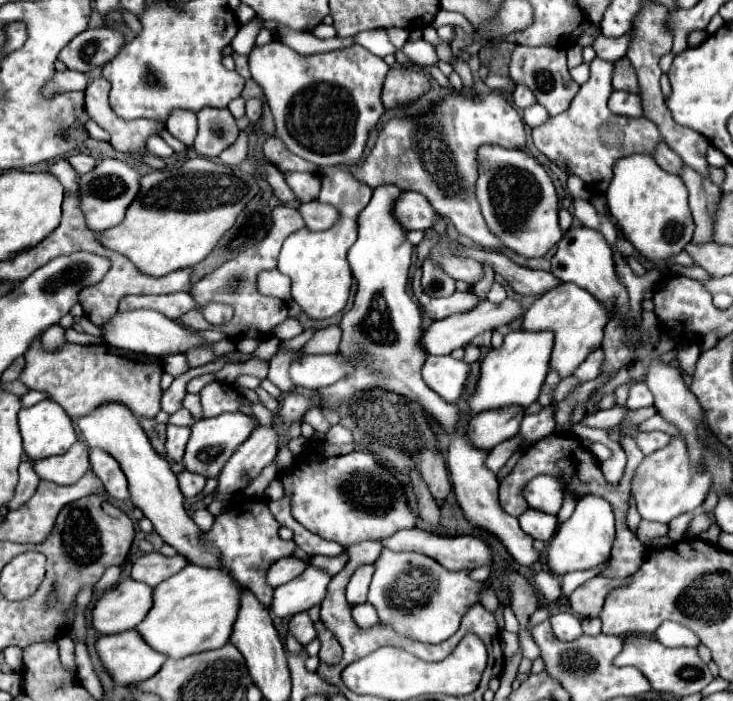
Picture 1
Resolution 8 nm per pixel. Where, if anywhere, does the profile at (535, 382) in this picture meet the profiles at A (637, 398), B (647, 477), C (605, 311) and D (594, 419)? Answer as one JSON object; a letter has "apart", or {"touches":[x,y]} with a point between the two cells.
{"A":"apart","B":"apart","C":{"touches":[553,342]},"D":"apart"}

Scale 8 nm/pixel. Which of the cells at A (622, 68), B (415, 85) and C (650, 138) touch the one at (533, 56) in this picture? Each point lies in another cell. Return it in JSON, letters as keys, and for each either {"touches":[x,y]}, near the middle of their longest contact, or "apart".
{"A":"apart","B":"apart","C":{"touches":[569,104]}}

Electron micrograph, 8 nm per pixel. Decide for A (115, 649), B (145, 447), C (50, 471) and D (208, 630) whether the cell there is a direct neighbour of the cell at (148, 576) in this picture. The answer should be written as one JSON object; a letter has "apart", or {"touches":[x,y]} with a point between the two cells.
{"A":"apart","B":{"touches":[184,556]},"C":"apart","D":{"touches":[169,576]}}

